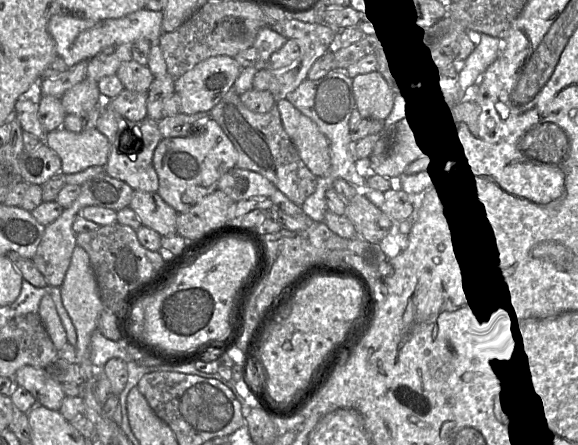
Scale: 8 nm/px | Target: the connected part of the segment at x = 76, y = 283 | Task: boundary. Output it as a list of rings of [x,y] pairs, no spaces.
[[[78,245],[73,250],[70,265],[60,286],[60,293],[63,305],[76,329],[76,364],[79,365],[85,382],[94,375],[94,365],[90,360],[91,338],[93,332],[98,329],[98,320],[102,312],[102,301],[90,258],[86,251]]]

